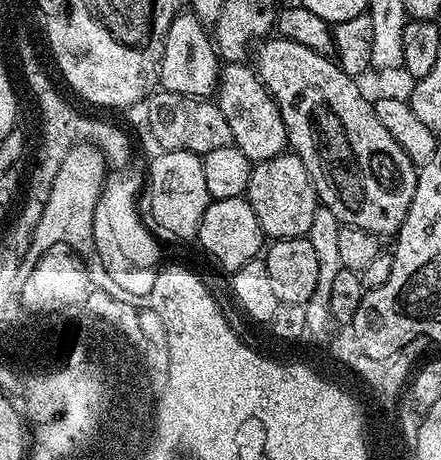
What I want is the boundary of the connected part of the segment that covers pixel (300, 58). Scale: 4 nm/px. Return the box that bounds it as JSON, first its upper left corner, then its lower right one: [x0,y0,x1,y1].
[257,38,418,238]

